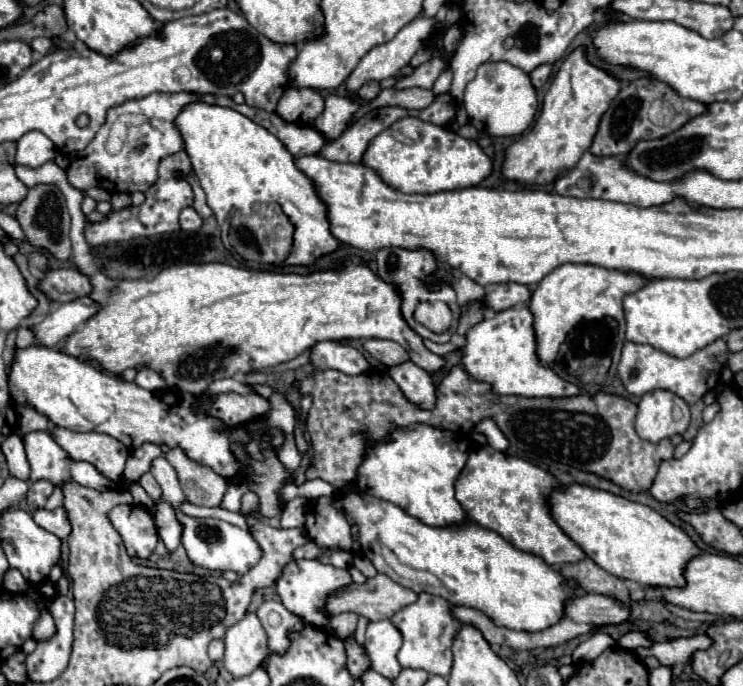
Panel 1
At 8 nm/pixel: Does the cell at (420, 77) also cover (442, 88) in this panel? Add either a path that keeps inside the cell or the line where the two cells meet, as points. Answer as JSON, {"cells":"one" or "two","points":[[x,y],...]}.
{"cells":"two","points":[[431,89],[433,87],[433,84],[437,81],[437,78],[439,78],[439,76],[449,67]]}

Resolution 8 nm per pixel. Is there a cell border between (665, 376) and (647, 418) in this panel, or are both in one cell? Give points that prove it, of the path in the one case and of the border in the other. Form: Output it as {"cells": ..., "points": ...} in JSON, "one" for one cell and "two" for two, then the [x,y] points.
{"cells":"two","points":[[640,397],[649,392],[654,392],[656,389],[663,389],[674,392],[691,406]]}

